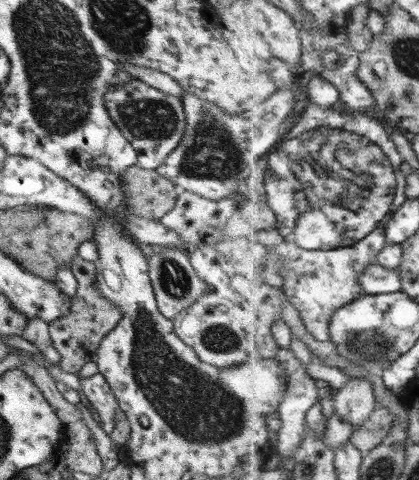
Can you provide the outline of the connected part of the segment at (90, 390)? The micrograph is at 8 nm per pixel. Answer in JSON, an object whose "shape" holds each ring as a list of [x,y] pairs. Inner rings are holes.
{"shape":[[[96,372],[92,376],[79,378],[82,394],[86,396],[92,408],[96,410],[98,420],[102,422],[101,429],[107,435],[114,428],[114,410],[118,408],[117,400],[109,389],[104,377]]]}

